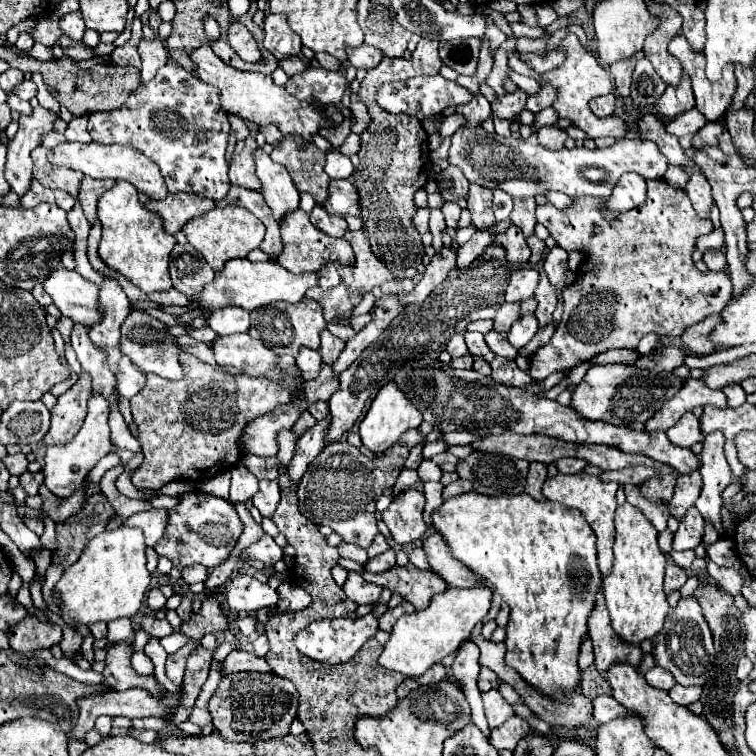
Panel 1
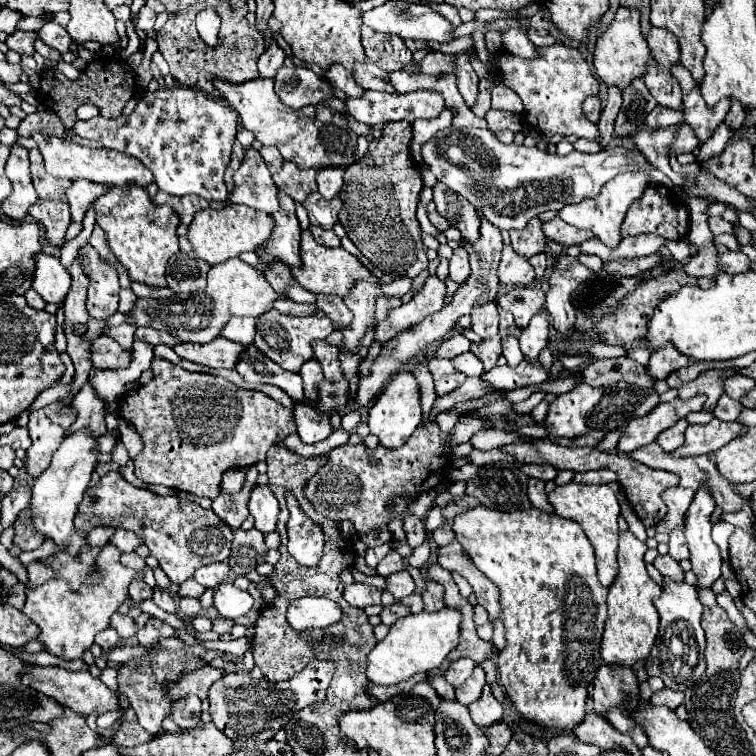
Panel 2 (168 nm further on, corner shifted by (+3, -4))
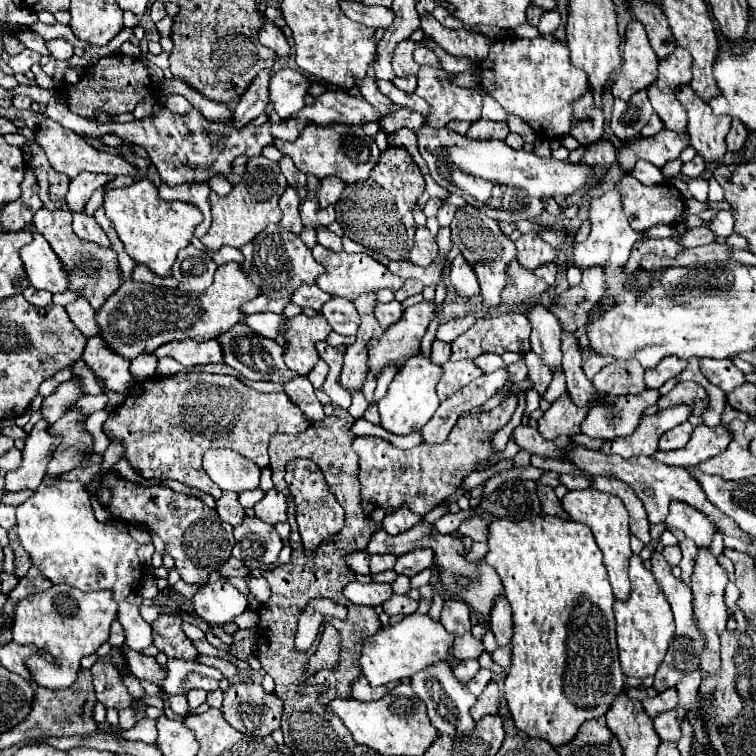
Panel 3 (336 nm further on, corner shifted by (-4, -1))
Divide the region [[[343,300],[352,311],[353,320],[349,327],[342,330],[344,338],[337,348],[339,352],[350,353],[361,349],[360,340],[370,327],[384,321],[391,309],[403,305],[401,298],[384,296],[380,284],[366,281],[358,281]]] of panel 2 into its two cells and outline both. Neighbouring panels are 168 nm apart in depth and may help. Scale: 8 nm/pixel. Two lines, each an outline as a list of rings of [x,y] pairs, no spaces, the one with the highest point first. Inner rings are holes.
[[[358,281],[350,289],[350,294],[343,298],[344,304],[353,313],[353,320],[349,327],[342,330],[344,338],[337,347],[339,352],[356,353],[361,349],[360,340],[364,337],[364,333],[377,324],[375,303],[381,295],[380,284]]]
[[[382,294],[378,297],[378,300],[375,303],[375,318],[376,322],[382,322],[386,317],[388,317],[389,311],[396,307],[403,305],[401,298],[396,297],[386,297]]]

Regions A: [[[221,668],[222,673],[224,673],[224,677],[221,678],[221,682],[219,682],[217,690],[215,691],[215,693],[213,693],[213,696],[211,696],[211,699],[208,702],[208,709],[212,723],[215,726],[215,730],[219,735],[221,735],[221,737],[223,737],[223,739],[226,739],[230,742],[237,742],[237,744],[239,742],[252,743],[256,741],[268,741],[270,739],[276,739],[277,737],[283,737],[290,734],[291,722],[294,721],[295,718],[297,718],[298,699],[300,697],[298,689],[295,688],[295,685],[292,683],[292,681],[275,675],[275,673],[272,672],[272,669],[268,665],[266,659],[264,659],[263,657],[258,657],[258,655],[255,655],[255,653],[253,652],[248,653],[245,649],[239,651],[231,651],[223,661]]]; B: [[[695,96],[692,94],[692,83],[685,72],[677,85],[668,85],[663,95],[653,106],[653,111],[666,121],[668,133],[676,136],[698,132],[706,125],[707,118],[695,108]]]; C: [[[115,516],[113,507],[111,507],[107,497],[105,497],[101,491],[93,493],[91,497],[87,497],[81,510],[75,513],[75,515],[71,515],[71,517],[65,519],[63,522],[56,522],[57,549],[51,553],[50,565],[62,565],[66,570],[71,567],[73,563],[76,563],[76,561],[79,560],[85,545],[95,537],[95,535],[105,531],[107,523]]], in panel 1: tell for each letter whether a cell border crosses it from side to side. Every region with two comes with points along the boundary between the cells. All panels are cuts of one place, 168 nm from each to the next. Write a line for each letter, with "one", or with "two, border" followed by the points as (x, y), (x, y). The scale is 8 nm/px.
A: two, border (271, 672), (236, 671), (228, 672), (224, 675)
B: two, border (694, 108), (680, 114), (666, 119)
C: one

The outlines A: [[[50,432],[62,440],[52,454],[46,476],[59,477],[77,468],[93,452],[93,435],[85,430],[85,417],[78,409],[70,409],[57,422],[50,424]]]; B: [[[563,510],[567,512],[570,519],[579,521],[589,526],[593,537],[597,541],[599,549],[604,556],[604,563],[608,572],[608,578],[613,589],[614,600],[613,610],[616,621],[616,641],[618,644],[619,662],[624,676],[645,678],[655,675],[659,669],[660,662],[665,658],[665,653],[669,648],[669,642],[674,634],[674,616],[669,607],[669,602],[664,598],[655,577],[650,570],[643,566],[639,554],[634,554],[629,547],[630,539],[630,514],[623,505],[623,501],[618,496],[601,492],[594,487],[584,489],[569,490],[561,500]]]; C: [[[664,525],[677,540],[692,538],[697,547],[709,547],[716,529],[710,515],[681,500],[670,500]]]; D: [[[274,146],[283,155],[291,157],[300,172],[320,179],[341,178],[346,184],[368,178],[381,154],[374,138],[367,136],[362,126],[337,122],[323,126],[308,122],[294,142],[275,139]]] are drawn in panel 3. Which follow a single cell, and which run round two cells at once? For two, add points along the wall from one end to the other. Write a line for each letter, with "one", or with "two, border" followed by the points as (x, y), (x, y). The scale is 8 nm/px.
A: one
B: two, border (633, 553), (629, 558), (627, 568), (629, 579), (628, 596), (625, 599), (616, 599)
C: one
D: one

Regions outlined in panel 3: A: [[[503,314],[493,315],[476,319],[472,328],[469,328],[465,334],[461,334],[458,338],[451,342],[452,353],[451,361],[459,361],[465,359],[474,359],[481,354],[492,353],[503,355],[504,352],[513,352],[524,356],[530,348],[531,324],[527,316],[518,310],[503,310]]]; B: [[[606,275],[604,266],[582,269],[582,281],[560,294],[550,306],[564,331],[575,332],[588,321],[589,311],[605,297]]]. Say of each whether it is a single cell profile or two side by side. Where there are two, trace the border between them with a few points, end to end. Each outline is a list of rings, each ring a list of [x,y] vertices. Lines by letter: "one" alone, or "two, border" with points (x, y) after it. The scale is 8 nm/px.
A: one
B: one

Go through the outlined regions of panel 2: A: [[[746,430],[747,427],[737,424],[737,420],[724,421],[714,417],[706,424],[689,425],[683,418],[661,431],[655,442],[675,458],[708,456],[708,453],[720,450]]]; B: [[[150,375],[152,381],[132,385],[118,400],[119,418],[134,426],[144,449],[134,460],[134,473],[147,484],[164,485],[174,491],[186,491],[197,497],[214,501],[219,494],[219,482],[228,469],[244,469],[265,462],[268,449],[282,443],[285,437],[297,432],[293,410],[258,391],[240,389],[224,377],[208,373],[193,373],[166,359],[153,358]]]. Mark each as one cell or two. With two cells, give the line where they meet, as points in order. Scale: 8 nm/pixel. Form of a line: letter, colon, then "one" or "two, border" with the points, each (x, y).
A: two, border (688, 423), (684, 431), (683, 442), (670, 452)
B: one

